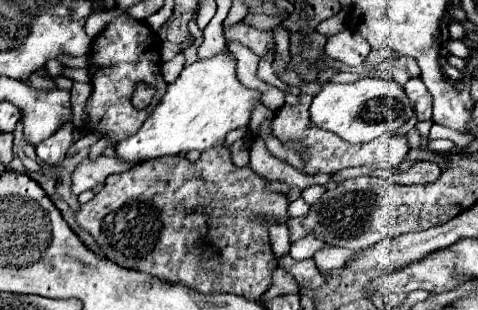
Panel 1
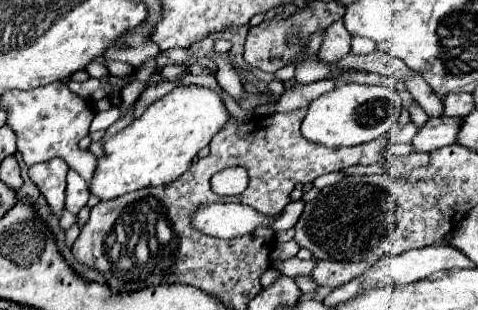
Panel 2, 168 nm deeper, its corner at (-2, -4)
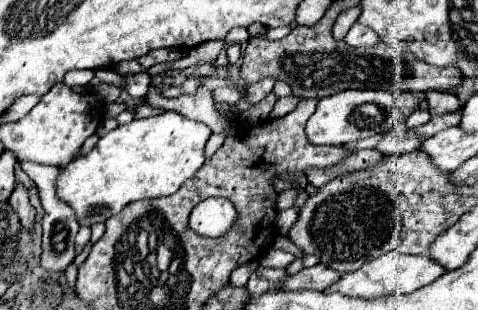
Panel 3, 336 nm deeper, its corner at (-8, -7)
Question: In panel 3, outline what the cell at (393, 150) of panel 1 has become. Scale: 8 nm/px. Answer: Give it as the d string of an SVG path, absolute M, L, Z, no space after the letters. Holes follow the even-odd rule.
M416 109L416 111L408 117L406 127L408 127L408 129L412 129L412 127L420 127L420 125L424 125L428 119L430 119L430 111L428 111L428 109Z

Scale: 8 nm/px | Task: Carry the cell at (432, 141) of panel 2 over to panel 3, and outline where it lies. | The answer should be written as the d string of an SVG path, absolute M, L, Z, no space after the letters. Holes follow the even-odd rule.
M386 131L382 141L376 145L376 149L384 155L390 155L390 153L410 153L410 151L416 151L420 149L420 139L416 139L416 135L412 135L412 131L404 131L404 133L392 133L392 131Z

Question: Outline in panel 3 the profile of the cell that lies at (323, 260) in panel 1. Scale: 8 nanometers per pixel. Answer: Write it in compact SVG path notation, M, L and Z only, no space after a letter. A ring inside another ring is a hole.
M268 249L266 255L260 259L260 263L262 263L264 267L286 267L286 265L290 265L294 259L296 259L296 257L290 255L290 253L286 253L286 251Z

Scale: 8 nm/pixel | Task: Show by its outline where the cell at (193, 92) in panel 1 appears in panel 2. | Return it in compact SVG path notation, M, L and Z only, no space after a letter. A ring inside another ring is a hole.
M180 84L164 98L156 100L146 108L146 112L134 120L130 126L126 126L122 132L112 136L108 142L104 142L104 156L98 158L98 172L94 174L94 180L90 182L90 192L96 194L100 200L110 200L146 186L160 186L170 184L170 180L176 180L186 172L186 166L192 162L192 158L210 144L216 132L220 132L226 122L230 120L230 112L222 100L222 96L206 86L200 84Z

